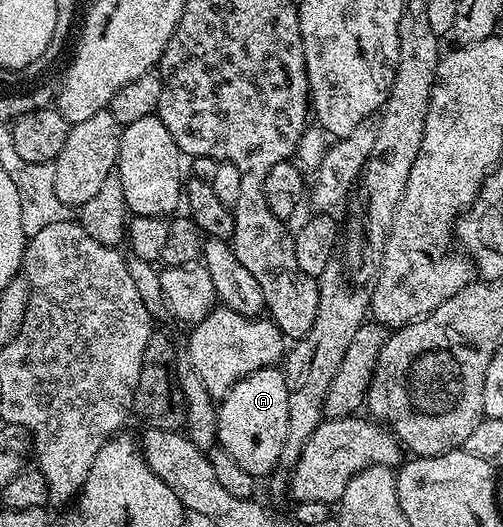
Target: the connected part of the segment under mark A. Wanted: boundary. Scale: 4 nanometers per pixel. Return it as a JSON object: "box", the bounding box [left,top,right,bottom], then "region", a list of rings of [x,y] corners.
{"box":[217,367,287,477],"region":[[[264,367],[243,377],[220,400],[217,407],[217,443],[220,450],[231,453],[232,459],[254,477],[272,476],[278,470],[277,462],[283,453],[283,441],[287,441],[287,381],[284,370]]]}

